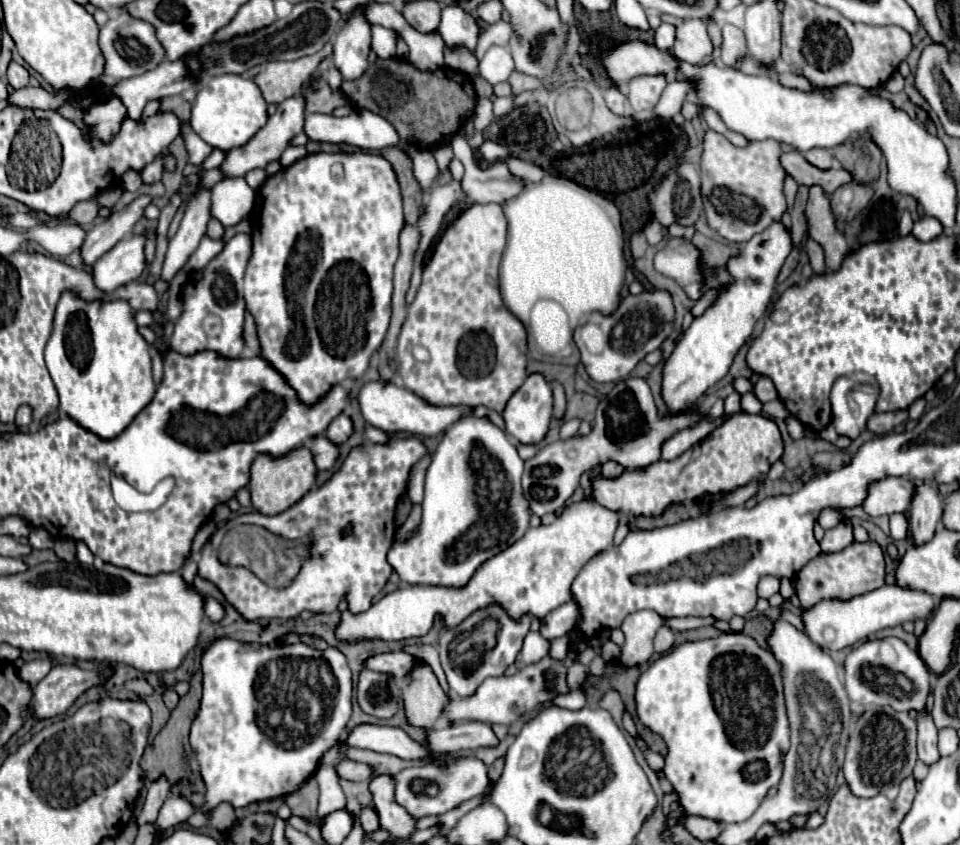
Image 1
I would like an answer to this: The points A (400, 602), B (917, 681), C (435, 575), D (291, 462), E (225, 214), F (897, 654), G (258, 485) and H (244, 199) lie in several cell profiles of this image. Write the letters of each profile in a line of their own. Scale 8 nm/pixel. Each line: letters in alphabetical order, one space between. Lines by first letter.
A
B F
C
D G
E H

